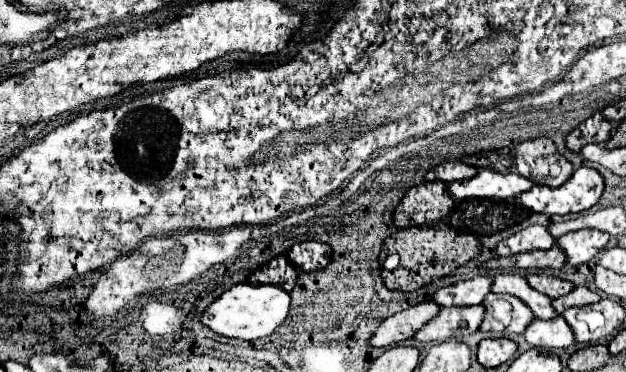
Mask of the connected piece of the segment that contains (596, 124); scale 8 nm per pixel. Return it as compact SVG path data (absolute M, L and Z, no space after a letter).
M598 111L588 121L580 123L572 133L568 133L566 147L570 151L580 151L580 147L586 143L604 143L608 139L608 135L610 135L610 125L606 123L602 113Z

